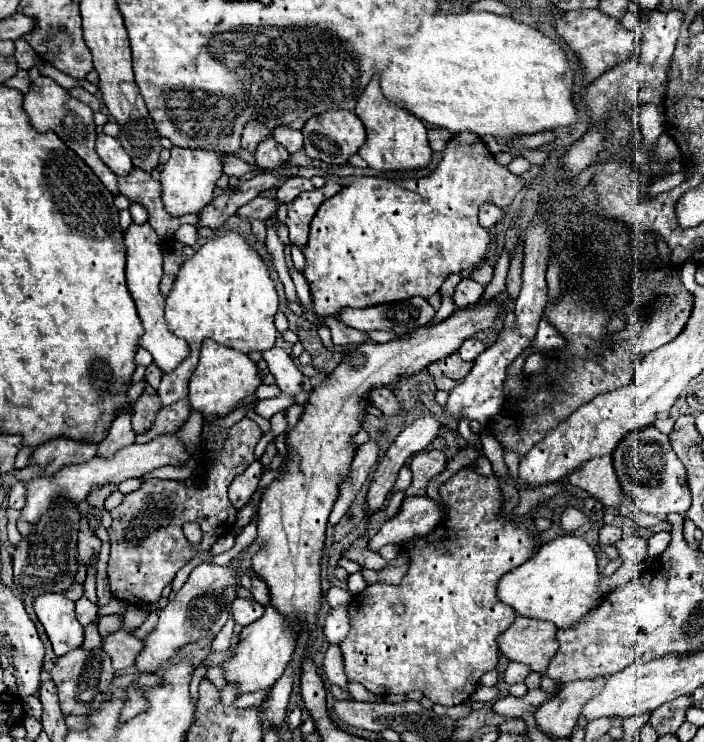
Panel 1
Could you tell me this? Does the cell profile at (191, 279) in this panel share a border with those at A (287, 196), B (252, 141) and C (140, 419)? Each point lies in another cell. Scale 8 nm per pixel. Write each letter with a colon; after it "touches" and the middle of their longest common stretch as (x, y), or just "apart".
A: apart
B: apart
C: touches (159, 398)

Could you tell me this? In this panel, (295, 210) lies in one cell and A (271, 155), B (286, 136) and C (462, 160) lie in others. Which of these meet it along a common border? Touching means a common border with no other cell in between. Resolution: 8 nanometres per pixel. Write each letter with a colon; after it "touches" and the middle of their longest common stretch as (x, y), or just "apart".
A: apart
B: apart
C: touches (315, 215)

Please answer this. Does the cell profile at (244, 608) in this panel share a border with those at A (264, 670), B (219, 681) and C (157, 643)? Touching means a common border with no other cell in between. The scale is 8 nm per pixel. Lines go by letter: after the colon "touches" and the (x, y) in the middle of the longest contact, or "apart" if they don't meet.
A: touches (256, 619)
B: apart
C: touches (230, 603)

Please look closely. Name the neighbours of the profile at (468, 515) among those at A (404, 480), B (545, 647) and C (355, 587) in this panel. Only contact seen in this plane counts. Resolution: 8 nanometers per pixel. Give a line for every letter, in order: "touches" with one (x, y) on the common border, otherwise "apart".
A: apart
B: touches (501, 633)
C: touches (359, 591)

